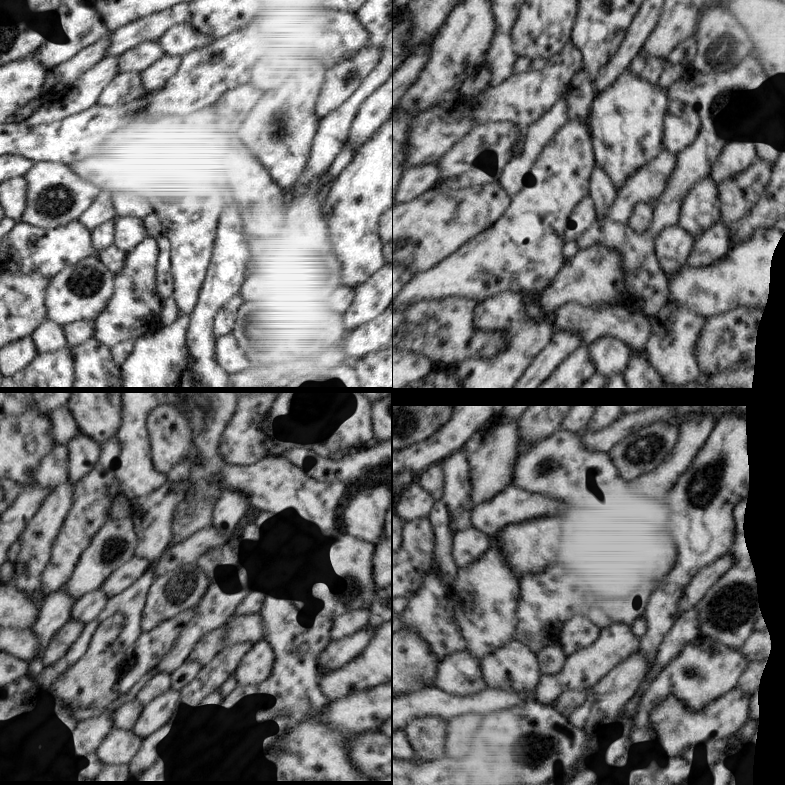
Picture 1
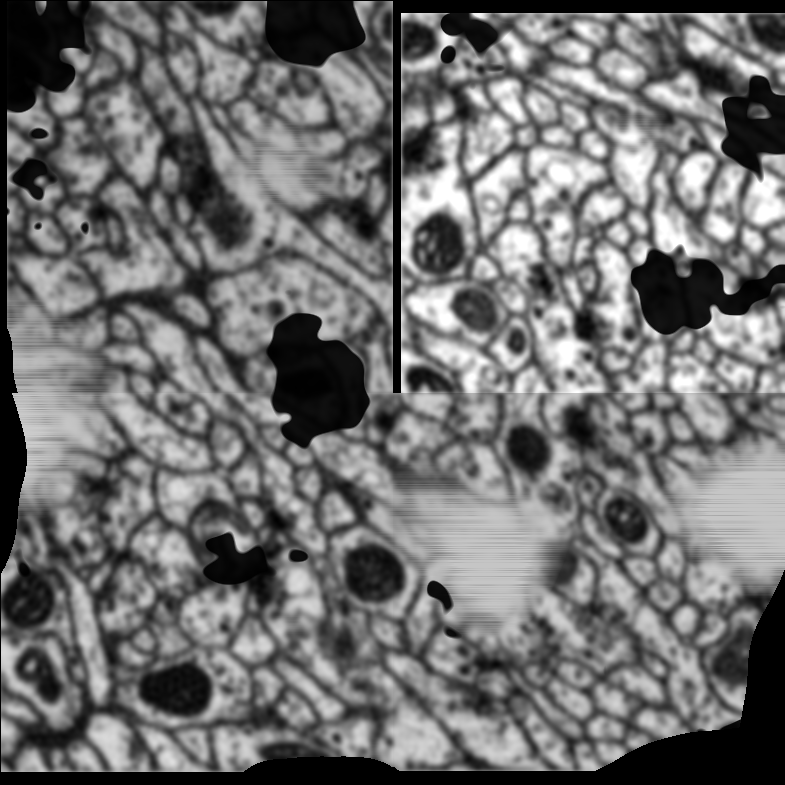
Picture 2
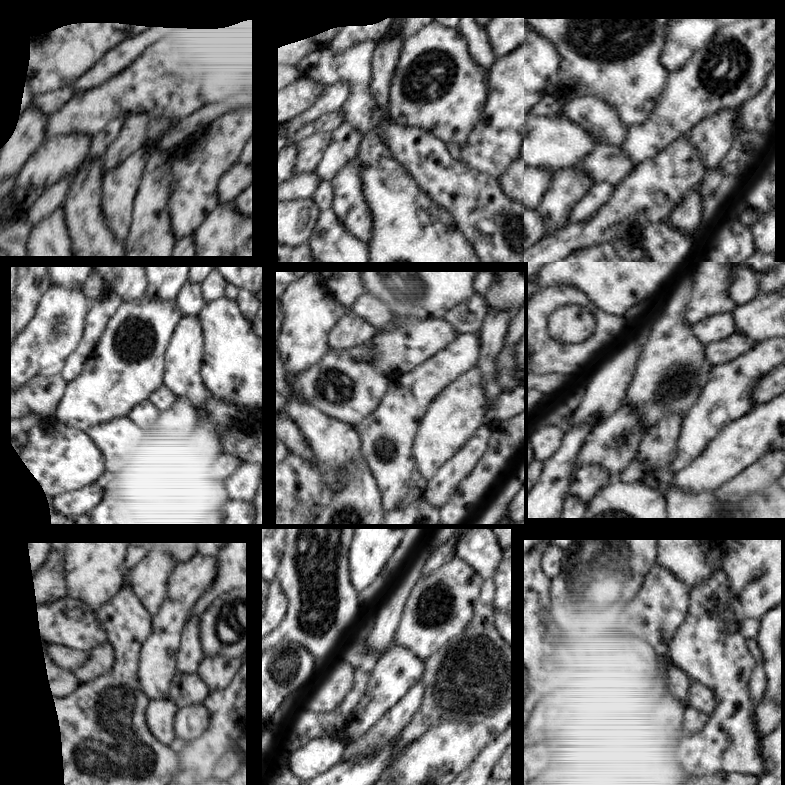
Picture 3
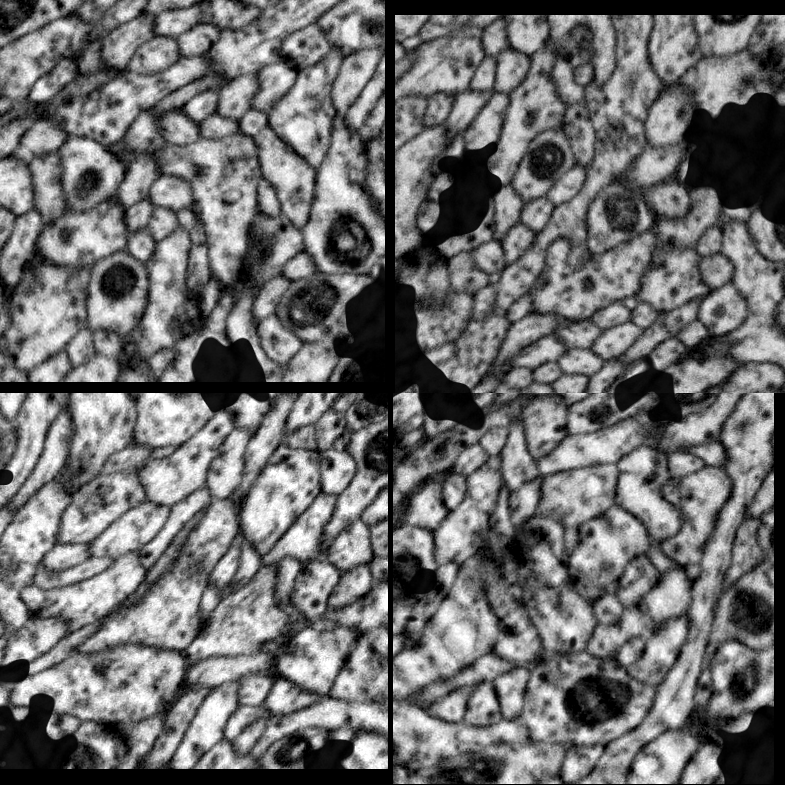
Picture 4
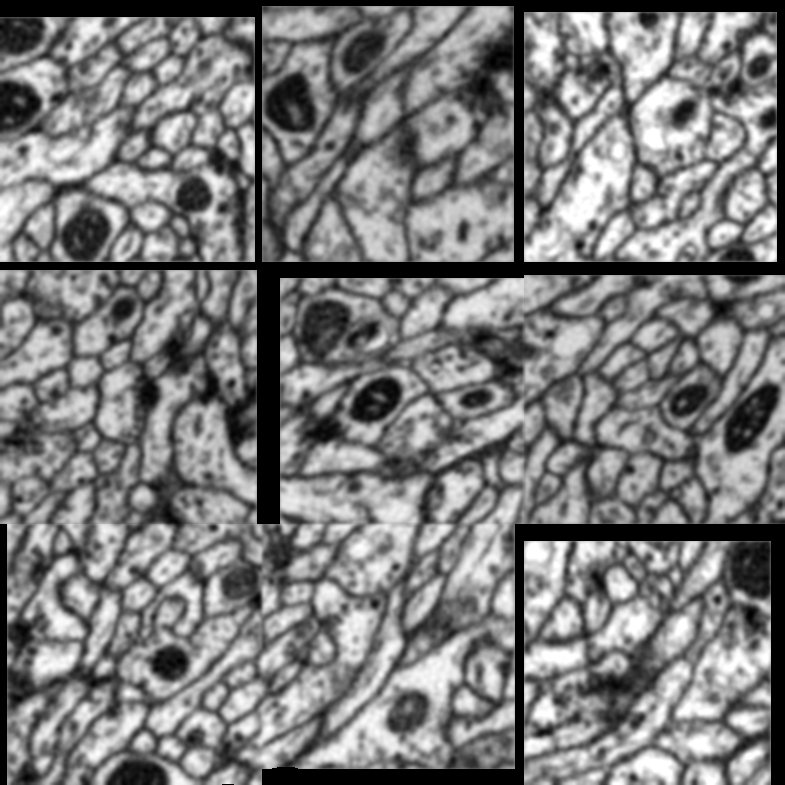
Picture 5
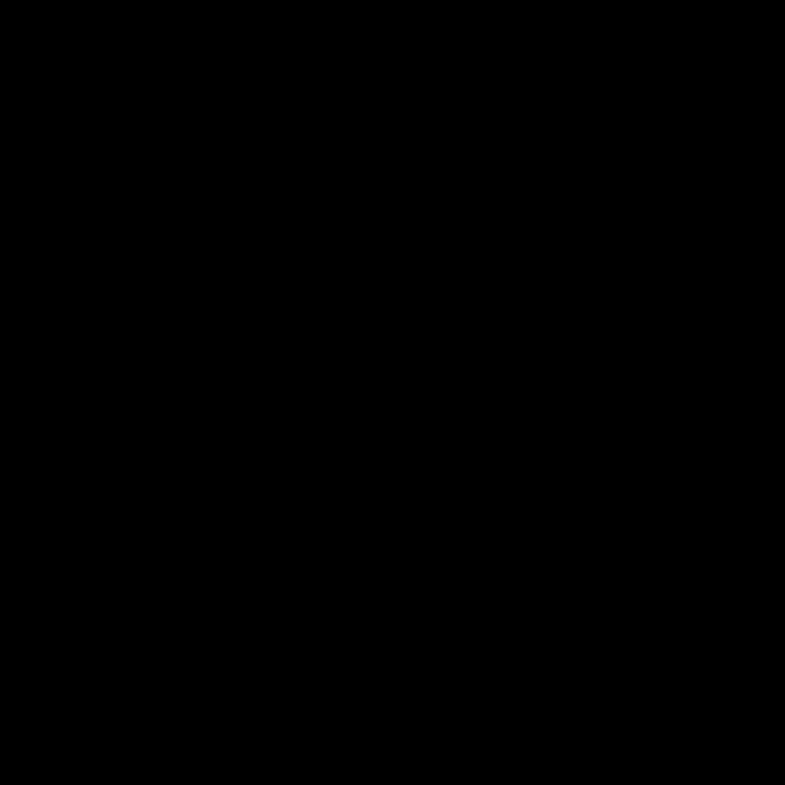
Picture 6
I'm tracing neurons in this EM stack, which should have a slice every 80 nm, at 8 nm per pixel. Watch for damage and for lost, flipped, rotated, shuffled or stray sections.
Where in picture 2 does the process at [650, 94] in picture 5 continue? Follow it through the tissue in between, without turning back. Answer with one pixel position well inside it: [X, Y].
[118, 115]

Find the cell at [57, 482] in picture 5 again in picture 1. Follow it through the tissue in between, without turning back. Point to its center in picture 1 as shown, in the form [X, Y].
[54, 471]

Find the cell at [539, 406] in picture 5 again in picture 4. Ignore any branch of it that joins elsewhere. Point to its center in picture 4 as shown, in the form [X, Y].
[519, 467]

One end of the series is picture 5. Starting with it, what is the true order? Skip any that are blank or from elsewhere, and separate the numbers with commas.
5, 1, 4, 2, 3

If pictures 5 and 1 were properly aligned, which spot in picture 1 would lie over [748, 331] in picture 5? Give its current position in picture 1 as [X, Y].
[700, 364]

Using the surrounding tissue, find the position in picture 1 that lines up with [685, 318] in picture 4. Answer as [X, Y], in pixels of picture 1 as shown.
[218, 677]

